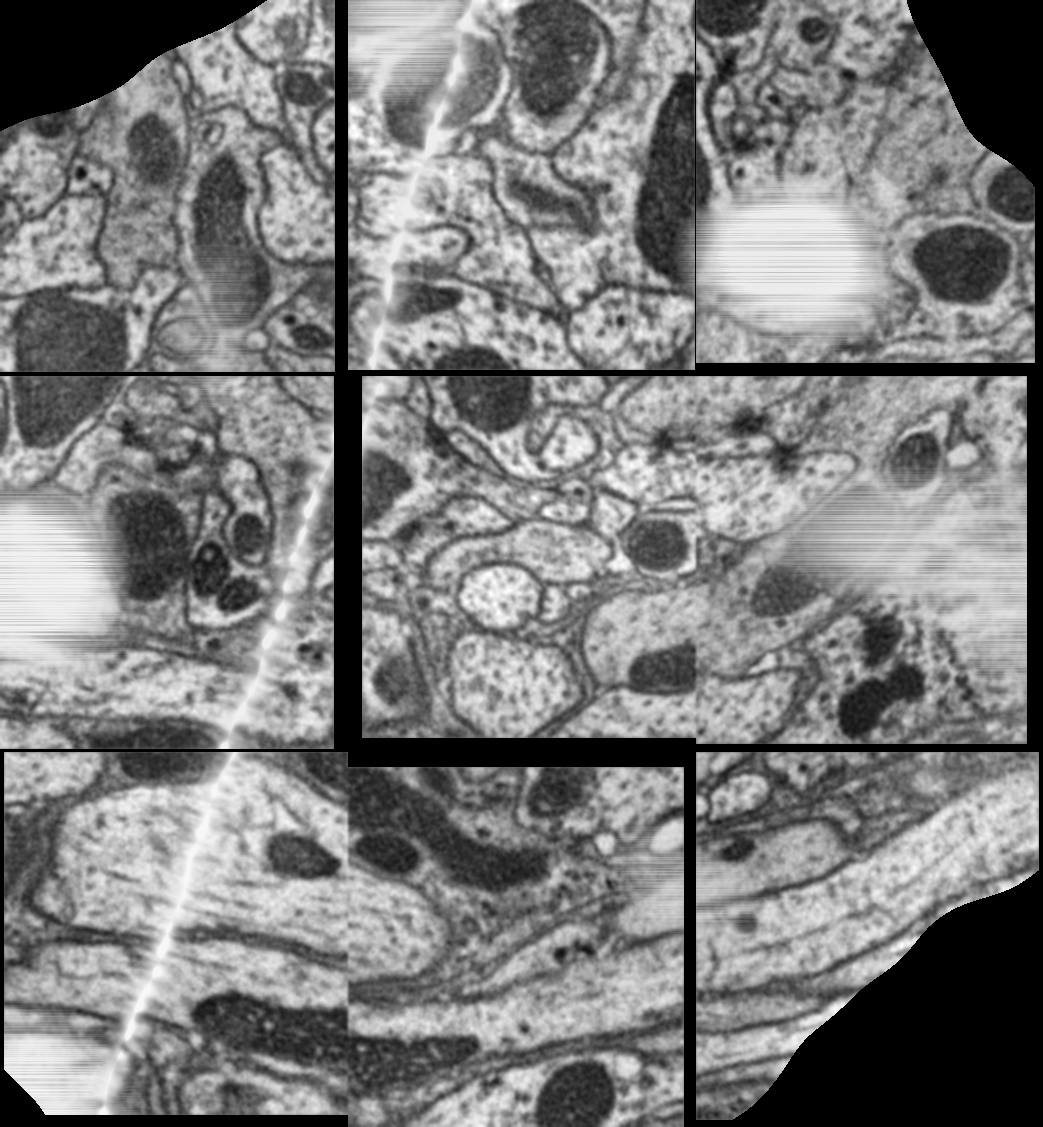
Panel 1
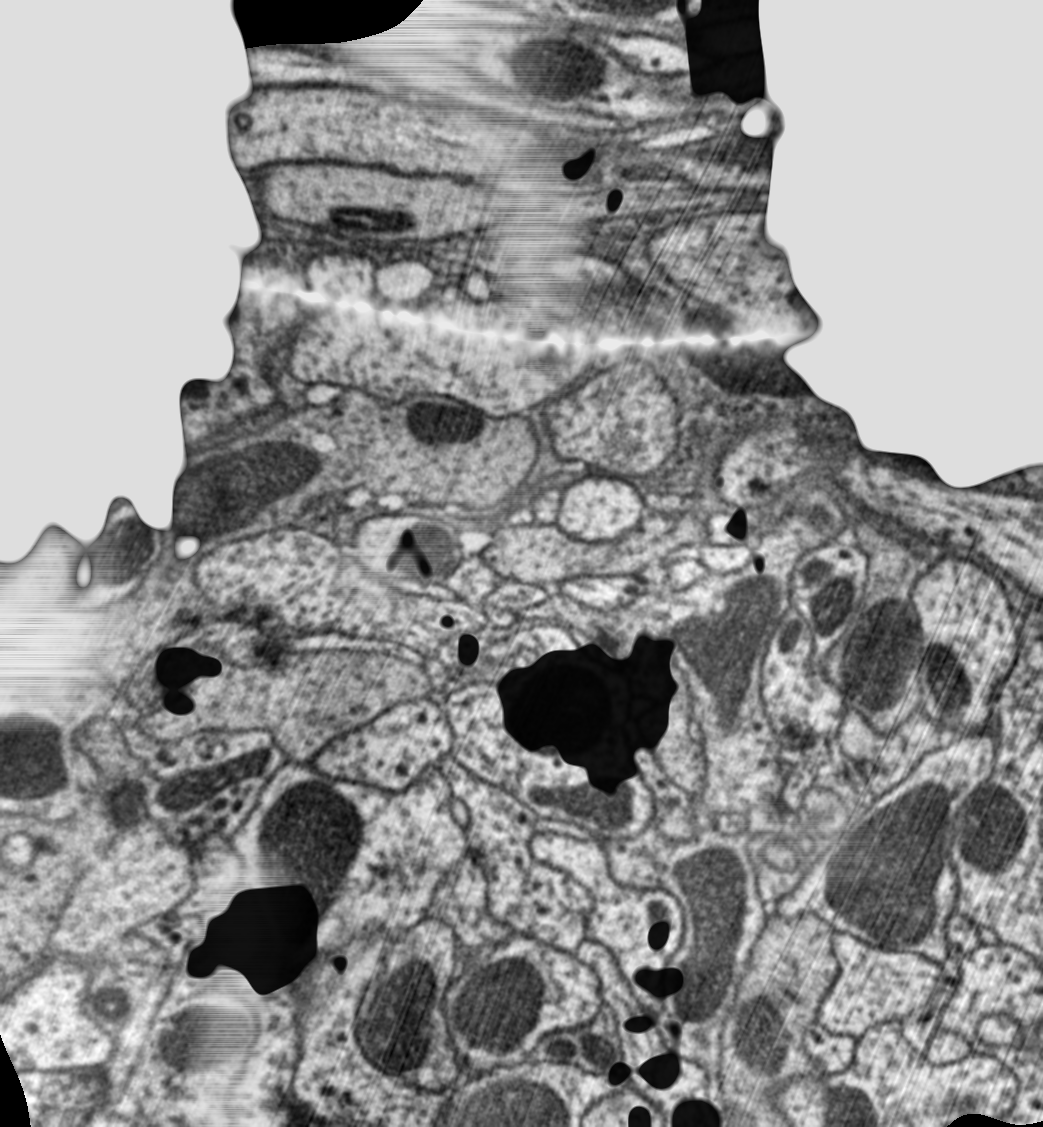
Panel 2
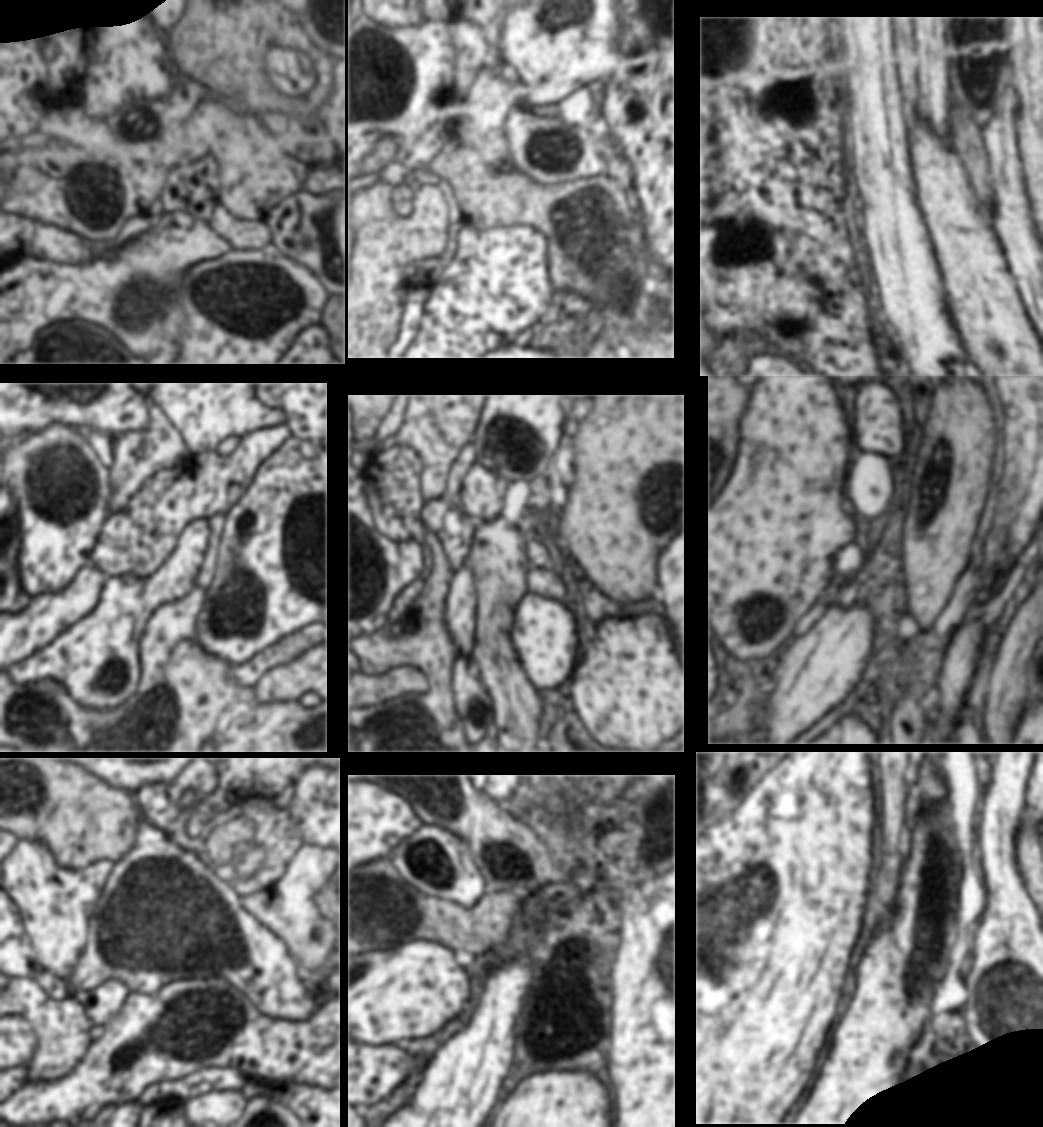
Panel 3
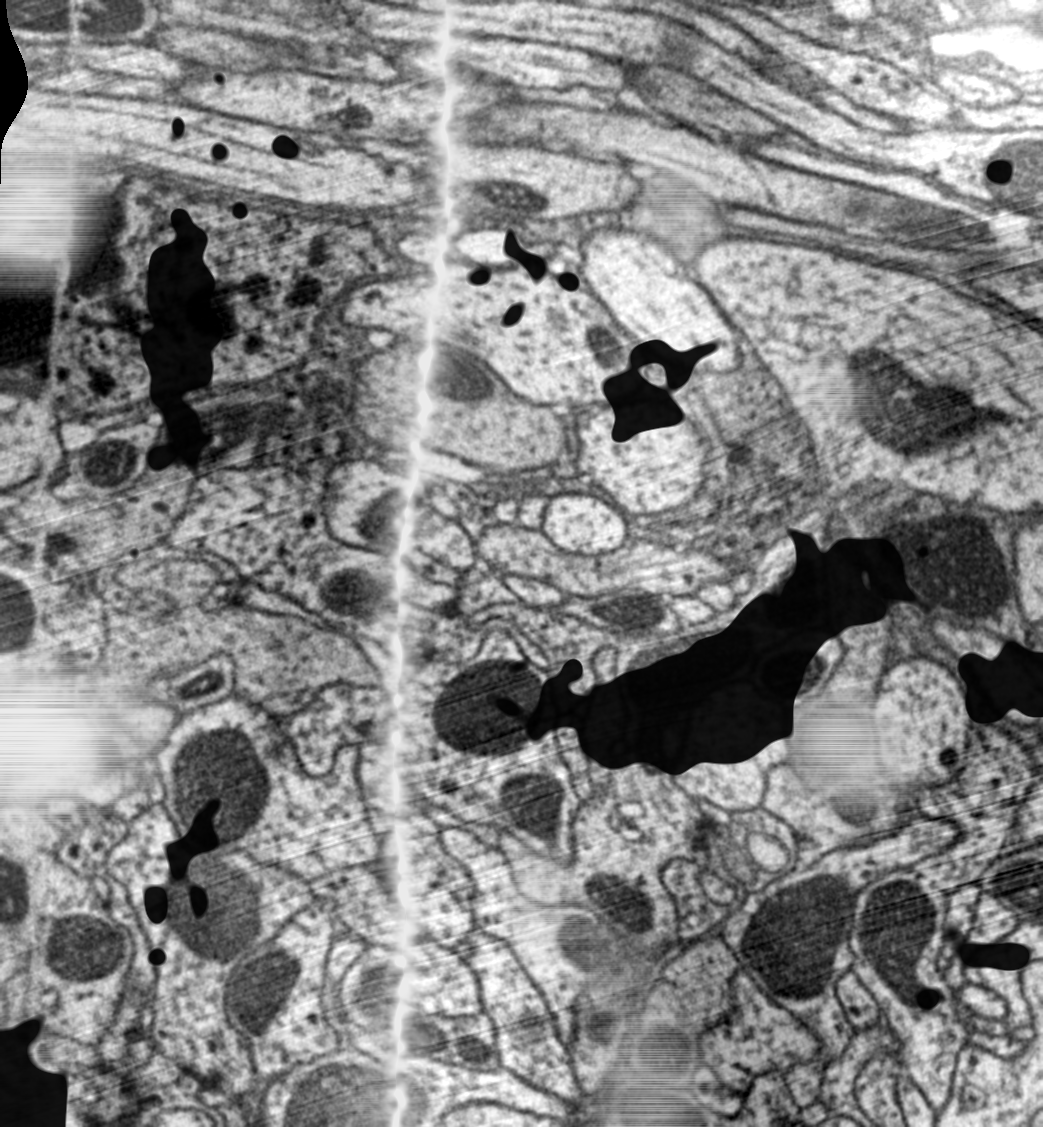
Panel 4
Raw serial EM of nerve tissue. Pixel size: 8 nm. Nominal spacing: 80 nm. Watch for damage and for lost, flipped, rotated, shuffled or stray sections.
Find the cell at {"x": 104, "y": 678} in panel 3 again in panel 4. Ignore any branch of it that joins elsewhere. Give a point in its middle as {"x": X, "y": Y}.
{"x": 563, "y": 949}

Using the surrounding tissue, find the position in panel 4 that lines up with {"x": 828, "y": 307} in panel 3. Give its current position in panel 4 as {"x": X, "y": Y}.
{"x": 295, "y": 249}

